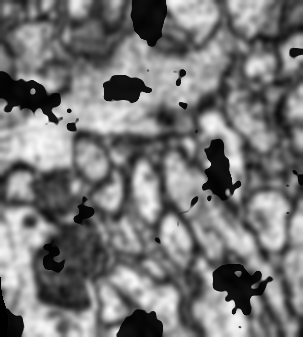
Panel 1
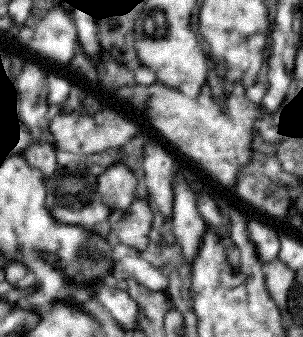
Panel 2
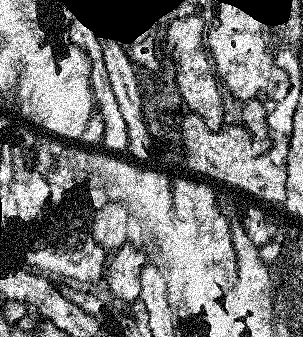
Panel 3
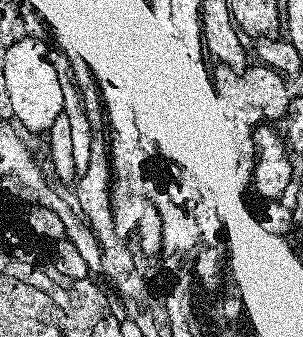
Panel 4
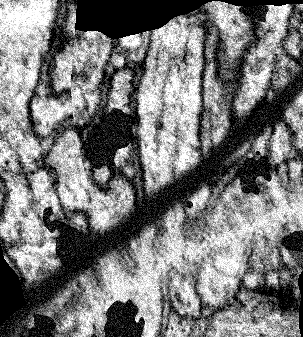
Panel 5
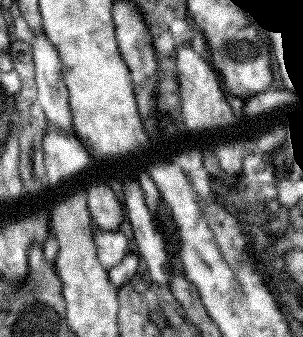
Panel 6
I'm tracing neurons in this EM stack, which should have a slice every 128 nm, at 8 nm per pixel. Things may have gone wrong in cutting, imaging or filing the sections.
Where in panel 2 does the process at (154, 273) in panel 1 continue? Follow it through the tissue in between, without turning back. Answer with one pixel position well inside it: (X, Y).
(129, 268)

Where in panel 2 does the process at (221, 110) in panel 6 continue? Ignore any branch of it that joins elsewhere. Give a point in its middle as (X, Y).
(164, 25)

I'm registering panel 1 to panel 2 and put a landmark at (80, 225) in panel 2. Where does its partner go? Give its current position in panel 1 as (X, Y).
(61, 238)

